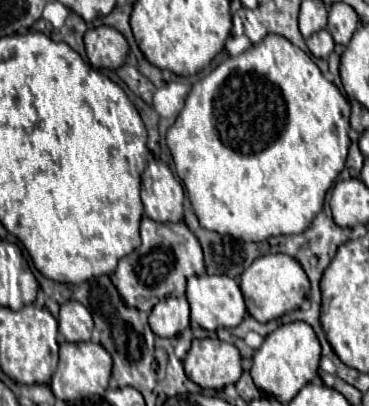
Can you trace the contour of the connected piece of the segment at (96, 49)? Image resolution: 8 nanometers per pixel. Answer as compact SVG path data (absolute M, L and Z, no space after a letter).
M98 26L84 34L86 54L92 64L92 68L102 70L116 70L122 66L126 54L128 54L128 42L126 38L110 26Z

